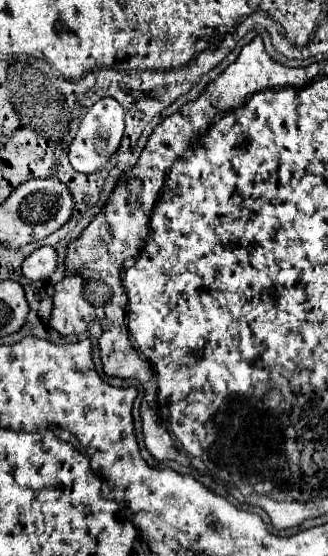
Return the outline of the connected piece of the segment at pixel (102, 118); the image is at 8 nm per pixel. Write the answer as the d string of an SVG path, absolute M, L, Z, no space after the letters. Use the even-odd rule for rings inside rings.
M104 97L92 105L86 117L80 123L80 129L70 145L70 163L80 173L96 173L100 167L108 163L108 159L116 153L124 135L124 111L120 103L112 97Z

